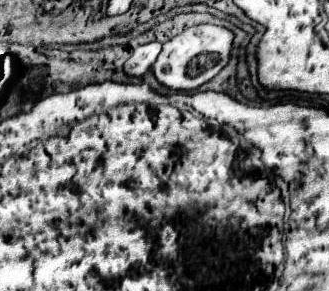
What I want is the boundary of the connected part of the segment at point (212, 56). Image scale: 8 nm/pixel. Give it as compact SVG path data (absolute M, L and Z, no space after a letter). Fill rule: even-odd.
M212 24L192 26L162 46L158 60L152 64L150 70L162 86L174 92L196 90L208 80L212 80L228 64L232 40L234 40L234 34L222 26L212 26Z

